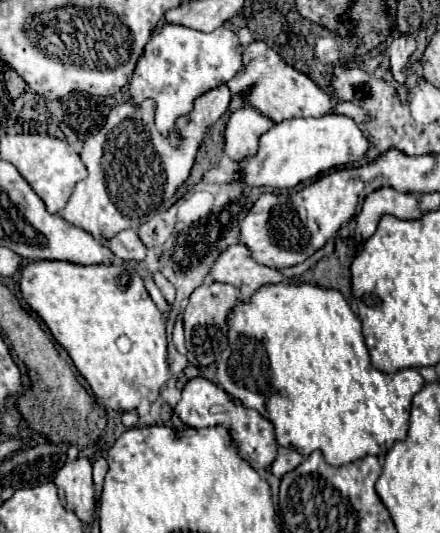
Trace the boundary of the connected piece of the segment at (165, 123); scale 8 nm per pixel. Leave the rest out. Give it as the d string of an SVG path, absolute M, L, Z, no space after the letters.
M160 23L154 29L130 81L130 97L134 103L144 99L156 101L156 127L168 135L180 115L192 113L192 103L200 93L228 83L242 67L242 45L234 31L218 27L212 33L202 33L182 25Z

